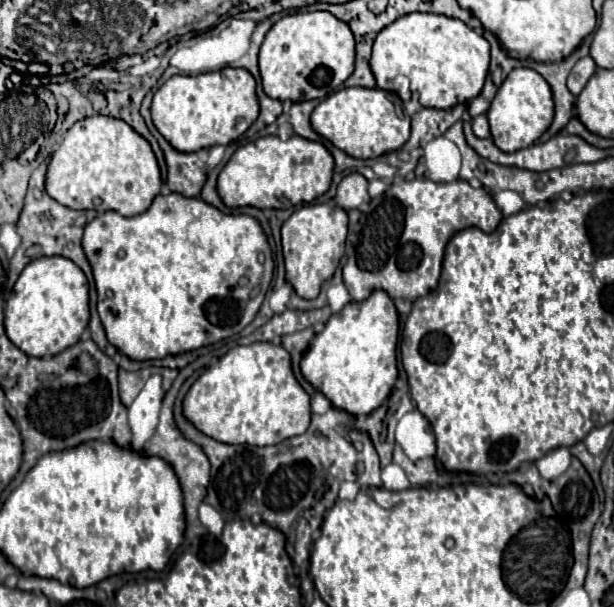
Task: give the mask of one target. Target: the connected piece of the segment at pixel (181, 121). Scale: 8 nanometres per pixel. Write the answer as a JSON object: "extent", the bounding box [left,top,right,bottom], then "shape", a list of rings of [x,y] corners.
{"extent":[151,68,259,154],"shape":[[[223,68],[197,76],[171,76],[153,96],[151,118],[163,138],[185,154],[235,142],[259,116],[255,78],[245,68]]]}

